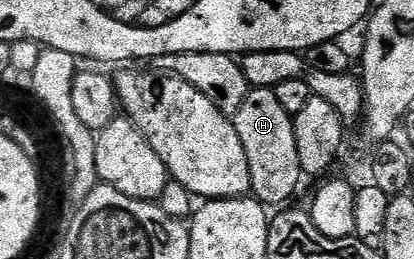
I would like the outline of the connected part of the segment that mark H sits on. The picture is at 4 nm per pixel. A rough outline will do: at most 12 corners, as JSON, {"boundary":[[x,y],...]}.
{"boundary":[[259,86],[231,116],[252,197],[281,208],[303,175],[294,115]]}

